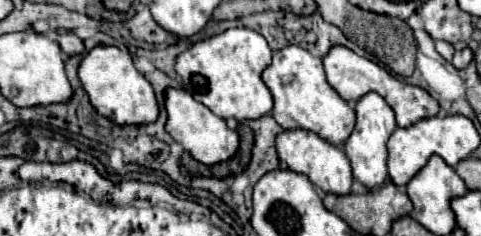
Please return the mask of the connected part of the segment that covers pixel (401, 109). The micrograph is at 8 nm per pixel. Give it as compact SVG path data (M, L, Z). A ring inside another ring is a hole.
M334 46L330 48L330 52L322 58L324 60L324 70L326 70L326 80L328 84L346 100L346 102L356 102L360 100L364 94L368 92L378 92L394 110L396 114L396 122L400 128L416 124L422 118L430 118L438 114L438 102L420 86L410 86L402 80L398 80L396 76L392 76L386 68L382 68L380 64L358 56L356 52L352 52L346 46Z

